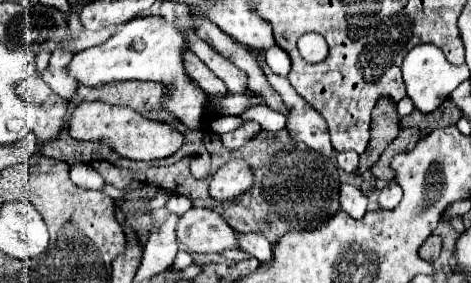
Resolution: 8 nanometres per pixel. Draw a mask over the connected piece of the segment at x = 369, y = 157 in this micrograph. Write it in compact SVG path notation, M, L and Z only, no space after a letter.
M380 99L372 109L372 137L366 149L366 167L372 167L382 151L398 137L400 133L400 117L396 111L396 103L390 99Z

